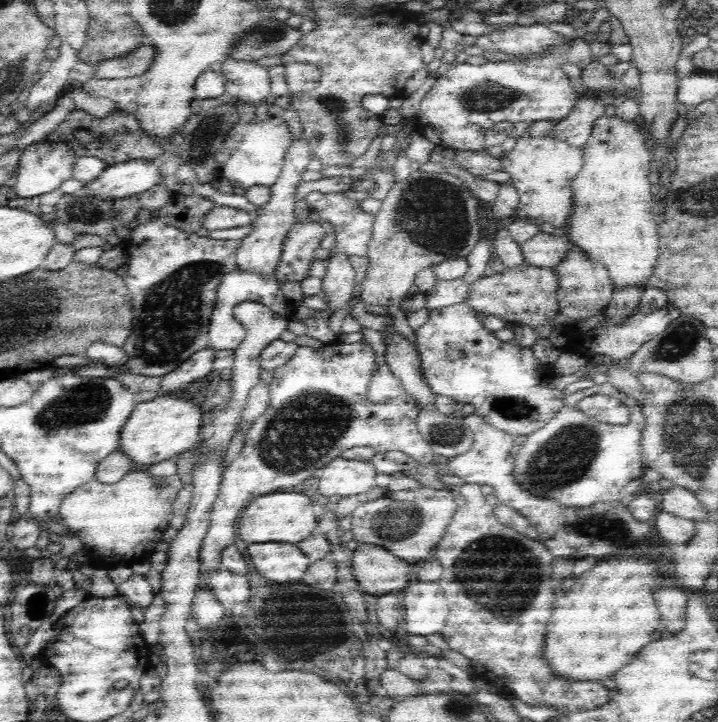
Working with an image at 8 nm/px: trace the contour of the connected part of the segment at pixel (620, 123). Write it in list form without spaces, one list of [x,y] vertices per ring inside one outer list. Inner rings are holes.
[[[601,116],[594,125],[592,136],[583,146],[583,167],[572,184],[572,210],[566,226],[559,231],[568,242],[584,251],[590,263],[606,267],[614,290],[624,290],[636,286],[646,290],[650,278],[654,276],[659,255],[659,234],[654,219],[655,211],[660,208],[656,197],[650,191],[650,156],[642,134],[636,123],[620,118]]]

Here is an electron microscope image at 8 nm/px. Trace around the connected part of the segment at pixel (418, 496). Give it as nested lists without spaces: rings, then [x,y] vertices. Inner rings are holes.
[[[426,487],[389,491],[376,500],[354,509],[351,516],[352,538],[358,545],[384,546],[394,556],[410,562],[432,559],[434,546],[442,540],[457,505],[448,489],[436,490]]]

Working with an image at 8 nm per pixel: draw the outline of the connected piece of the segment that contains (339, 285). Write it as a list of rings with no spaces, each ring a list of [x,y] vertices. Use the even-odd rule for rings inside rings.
[[[344,253],[332,257],[327,262],[326,273],[322,278],[322,293],[331,314],[347,306],[353,298],[356,293],[354,278],[352,265]]]

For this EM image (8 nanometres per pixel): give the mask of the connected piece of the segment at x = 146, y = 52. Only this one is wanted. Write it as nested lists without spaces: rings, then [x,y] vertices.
[[[145,36],[144,40],[144,44],[131,55],[105,60],[97,64],[95,72],[98,78],[120,79],[144,74],[154,58],[154,47],[150,45],[150,39]]]

